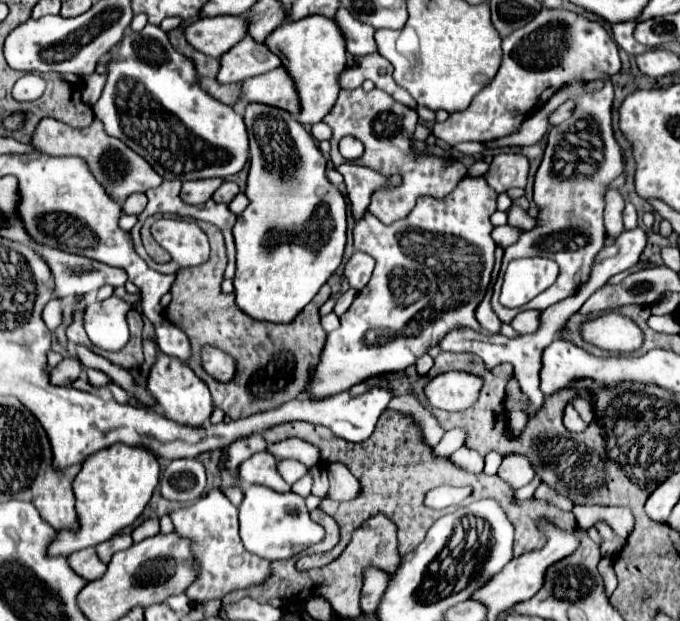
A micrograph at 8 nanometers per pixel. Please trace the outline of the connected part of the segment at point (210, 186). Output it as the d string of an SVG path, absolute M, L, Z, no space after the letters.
M206 178L206 180L198 180L198 182L184 182L182 184L182 200L188 204L202 204L206 200L212 198L214 190L222 184L222 178Z

